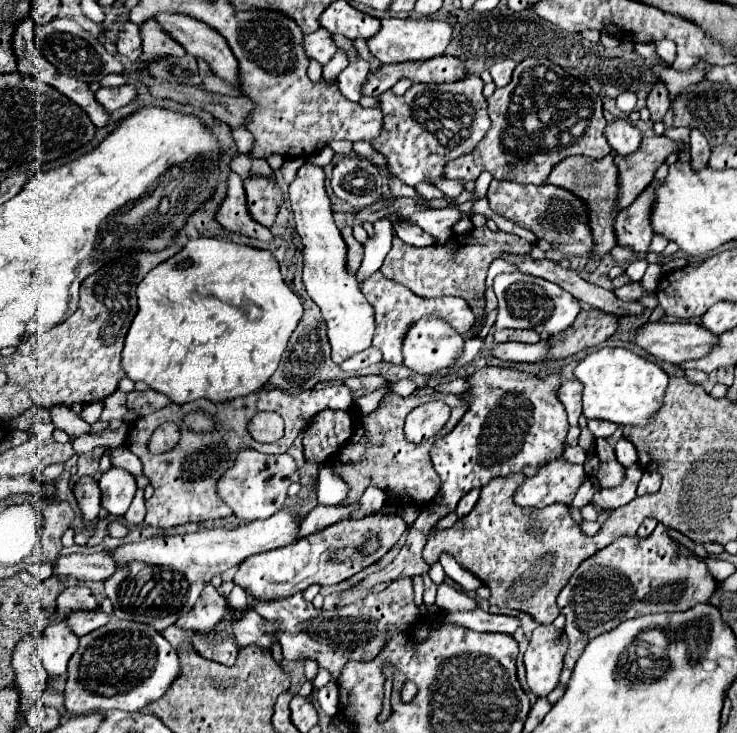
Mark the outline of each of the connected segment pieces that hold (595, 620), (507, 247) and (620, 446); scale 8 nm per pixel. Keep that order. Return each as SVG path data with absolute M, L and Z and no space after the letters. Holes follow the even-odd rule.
M658 524L656 540L652 540L652 534L648 538L622 536L614 540L608 548L602 548L584 560L558 596L558 608L566 616L564 632L570 640L560 674L560 686L568 684L576 660L594 636L616 628L622 620L642 614L688 610L698 602L708 602L714 590L716 580L710 576L706 564L696 558L678 556L664 524ZM674 570L678 570L678 578L664 578L674 576Z
M488 226L474 228L468 236L452 236L446 246L434 244L426 248L416 248L404 244L400 238L394 238L392 250L388 252L380 270L384 270L386 266L386 272L390 272L390 280L396 280L398 284L410 288L418 296L460 296L468 300L476 318L480 318L484 312L484 280L488 264L496 260L502 252L528 254L530 248L532 244L522 240L520 236L492 232Z
M620 438L618 440L618 444L616 444L616 456L618 456L618 462L624 466L624 468L628 468L628 466L632 466L632 464L636 464L636 460L638 460L638 456L636 456L636 448L628 442L628 440L624 440L624 438Z

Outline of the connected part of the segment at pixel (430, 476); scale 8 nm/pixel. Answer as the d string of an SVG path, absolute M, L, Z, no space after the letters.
M386 396L372 414L362 416L356 422L352 440L348 440L348 444L338 452L338 456L330 460L334 464L334 470L350 484L350 492L344 504L358 500L366 486L382 488L390 496L390 500L398 504L430 504L434 494L440 490L440 478L436 476L436 470L432 468L430 460L430 448L434 440L426 440L420 444L408 442L404 438L404 418L412 408L430 402L432 398L434 396Z

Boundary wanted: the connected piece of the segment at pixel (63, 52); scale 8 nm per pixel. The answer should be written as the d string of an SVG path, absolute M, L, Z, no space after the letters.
M54 18L50 24L44 24L44 26L38 26L36 30L36 46L40 50L40 54L56 66L56 70L60 74L66 74L66 76L72 76L72 78L78 78L82 82L98 82L102 76L110 74L110 72L122 72L124 70L124 64L110 56L102 42L98 38L94 38L92 34L88 34L80 24L76 24L74 20L68 20L68 18Z

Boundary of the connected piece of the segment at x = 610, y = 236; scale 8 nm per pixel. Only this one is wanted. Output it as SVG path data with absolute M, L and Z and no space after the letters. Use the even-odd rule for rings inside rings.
M568 156L566 160L560 160L552 172L548 174L548 182L560 188L568 188L570 192L574 192L576 196L580 196L588 208L590 208L590 226L592 226L592 236L594 236L594 254L589 254L589 260L586 265L587 272L593 272L599 262L600 258L616 246L616 234L614 234L614 216L618 214L616 208L616 196L620 194L620 178L616 172L616 166L612 162L612 156L604 156L600 160L590 160L588 156ZM588 162L592 164L594 172L588 172Z

